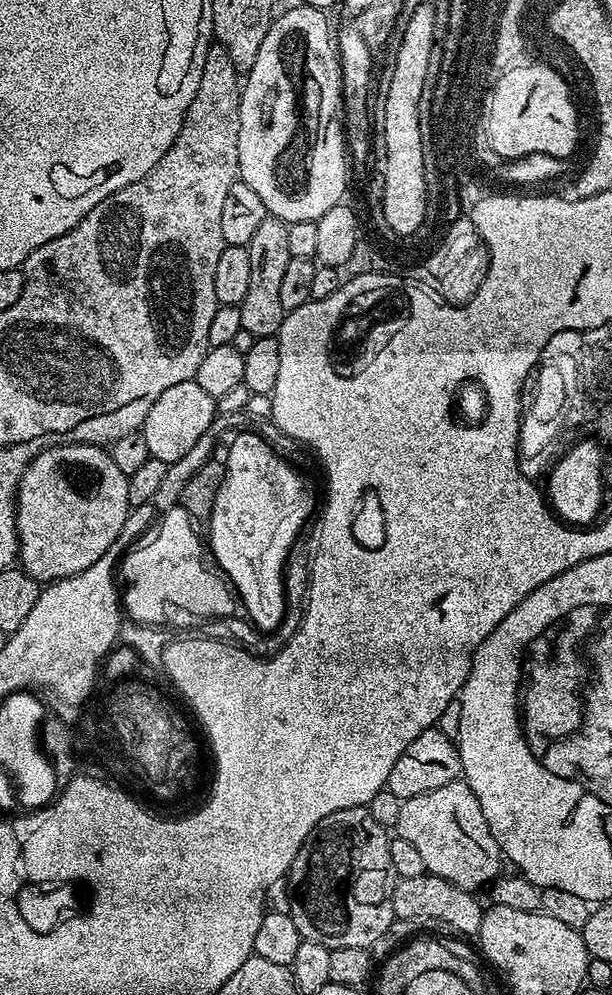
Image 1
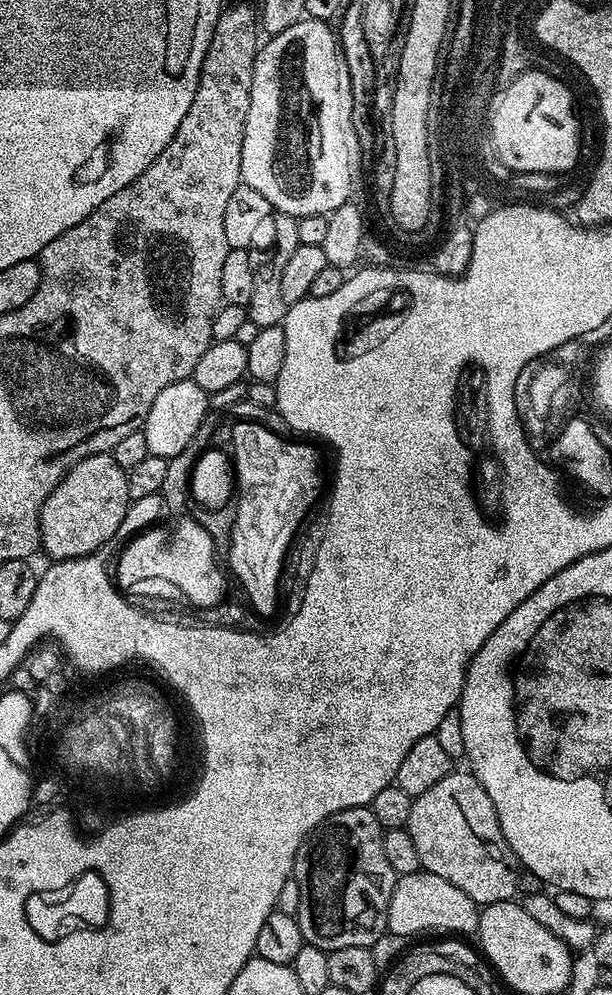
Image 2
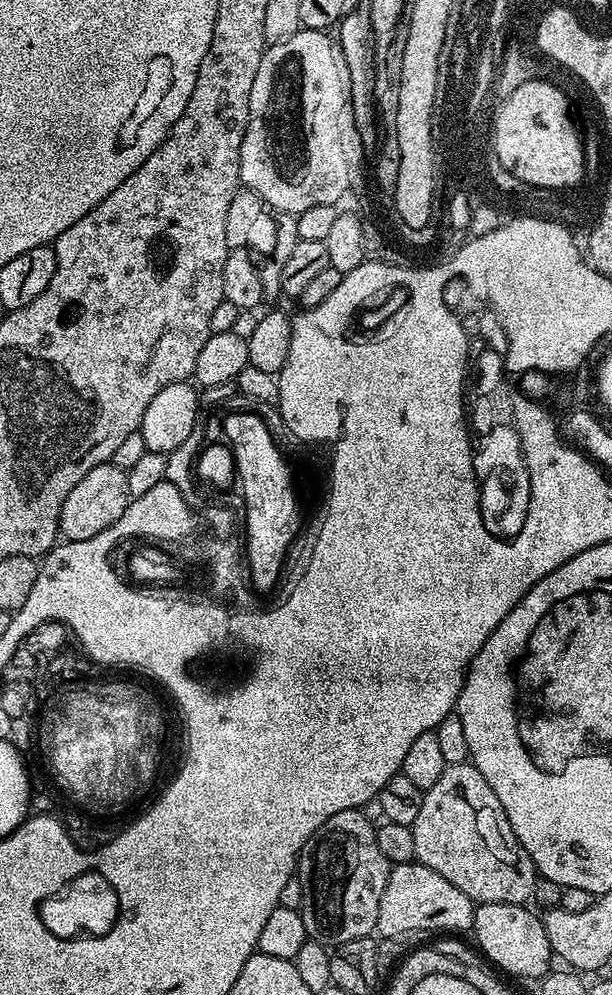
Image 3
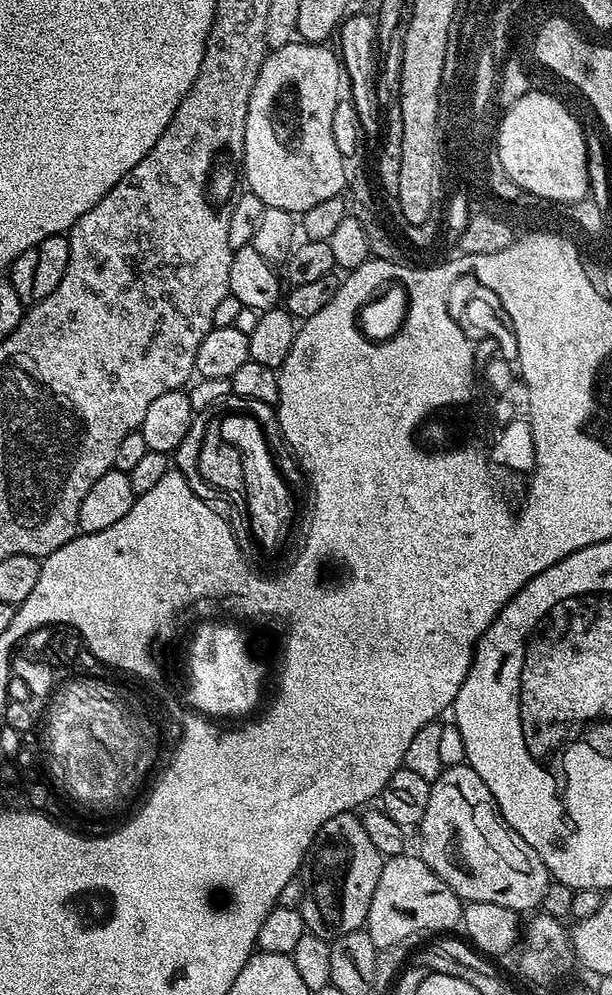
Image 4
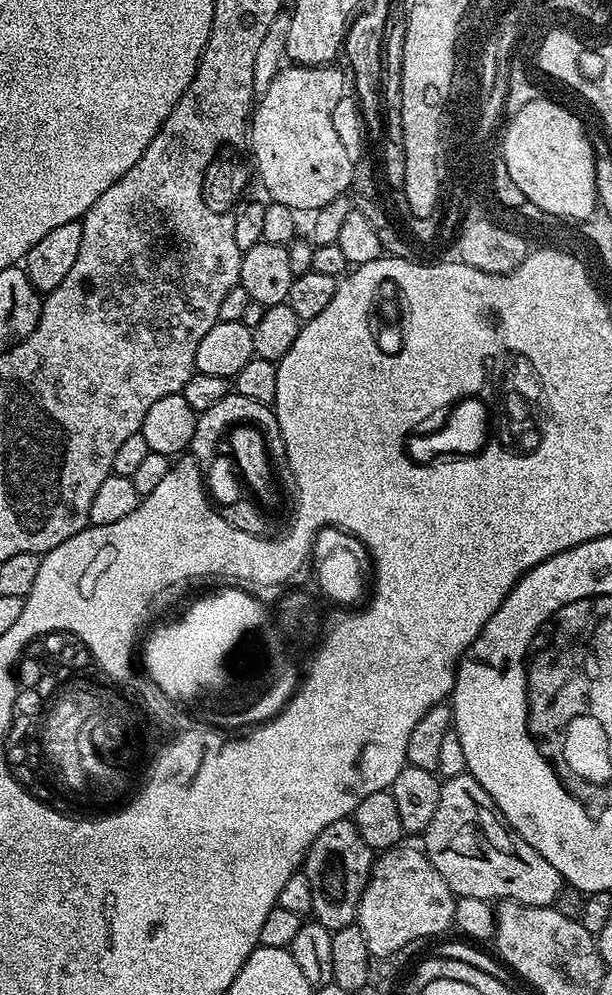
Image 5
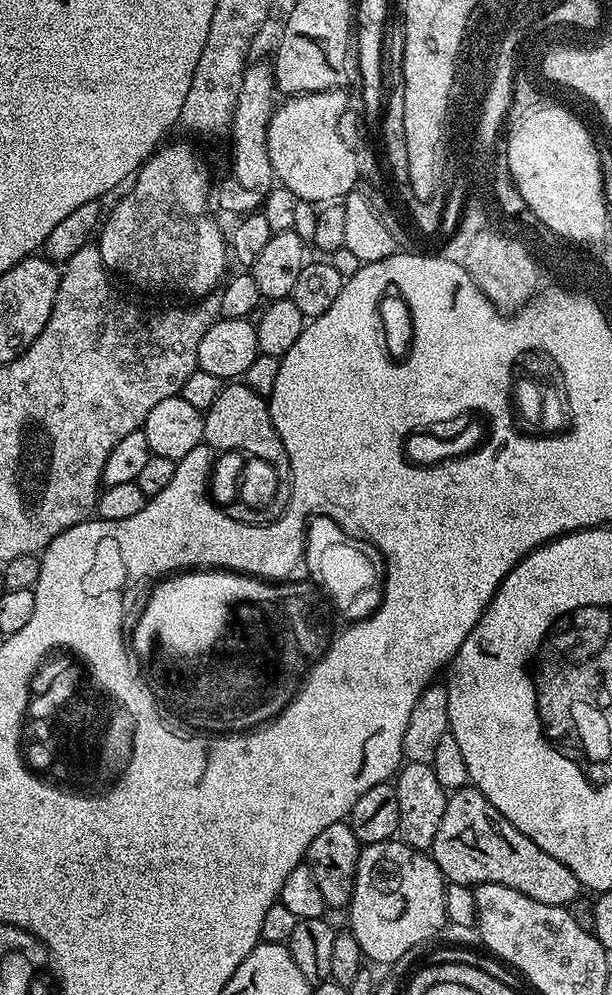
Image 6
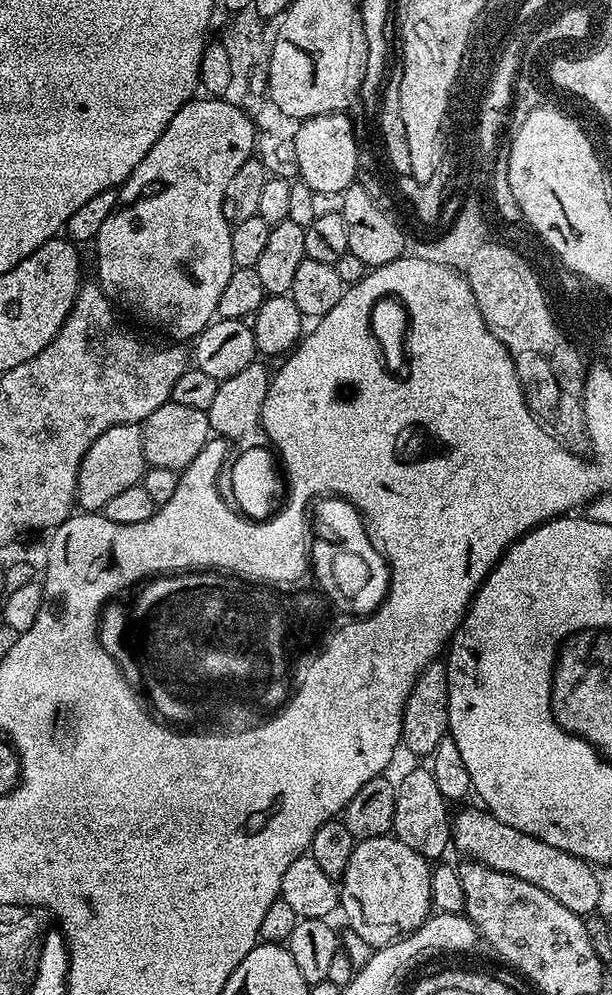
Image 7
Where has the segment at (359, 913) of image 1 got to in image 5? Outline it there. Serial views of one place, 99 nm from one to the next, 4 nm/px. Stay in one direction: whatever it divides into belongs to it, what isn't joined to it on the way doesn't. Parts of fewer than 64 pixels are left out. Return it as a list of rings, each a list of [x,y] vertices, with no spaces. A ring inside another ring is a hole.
[[[355,819],[330,822],[330,826],[326,826],[326,830],[314,838],[308,855],[304,857],[302,871],[310,882],[311,915],[315,923],[329,930],[356,924],[356,911],[368,876],[372,873],[373,859],[374,849],[362,842]]]

